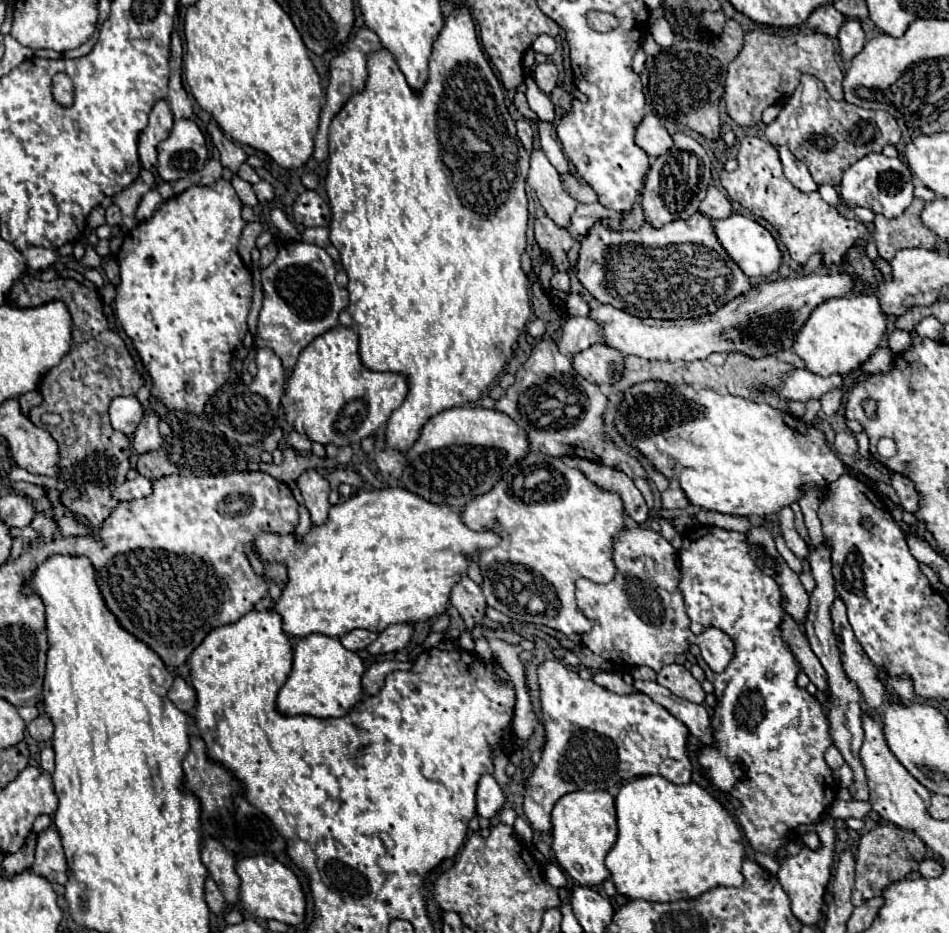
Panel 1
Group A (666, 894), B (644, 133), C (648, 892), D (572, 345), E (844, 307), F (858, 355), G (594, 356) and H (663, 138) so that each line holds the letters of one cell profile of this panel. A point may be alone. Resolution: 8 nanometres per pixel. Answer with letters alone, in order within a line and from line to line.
A C
B H
D
E F
G

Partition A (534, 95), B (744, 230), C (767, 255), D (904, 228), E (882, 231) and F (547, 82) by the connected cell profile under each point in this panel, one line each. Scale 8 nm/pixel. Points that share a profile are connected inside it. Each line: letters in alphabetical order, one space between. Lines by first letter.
A
B C
D E
F

